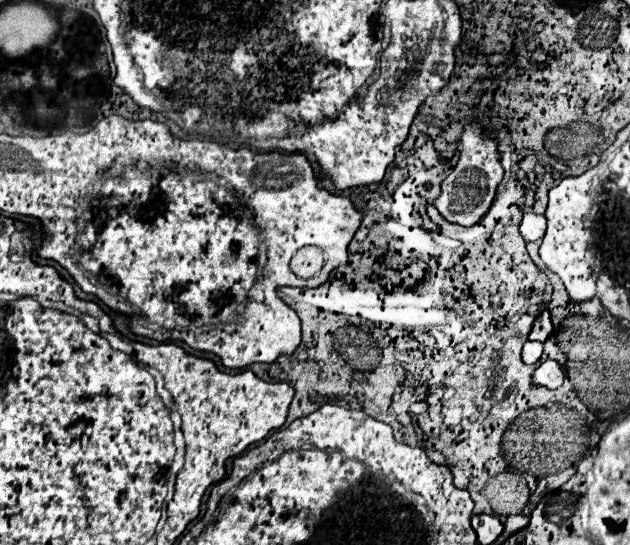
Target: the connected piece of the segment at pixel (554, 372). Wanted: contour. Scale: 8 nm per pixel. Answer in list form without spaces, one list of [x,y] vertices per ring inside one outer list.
[[[544,360],[536,372],[534,372],[534,384],[540,384],[540,386],[546,386],[546,388],[560,388],[566,374],[564,374],[564,368],[556,362],[556,360]]]

